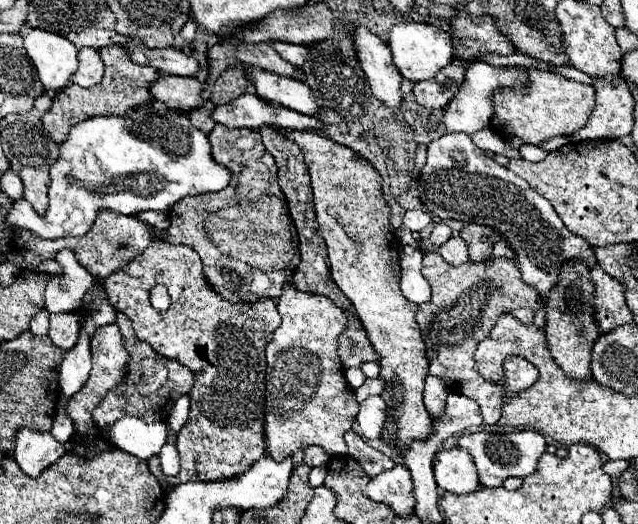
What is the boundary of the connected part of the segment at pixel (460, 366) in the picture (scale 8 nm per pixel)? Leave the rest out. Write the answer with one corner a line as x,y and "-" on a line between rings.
425,253
421,275
431,285
431,299
417,307
415,321
419,323
427,351
437,351
437,357
433,359
433,363
429,363
429,373
443,379
449,391
477,401
485,423
495,425
501,417
503,397
511,393
517,395
519,391
533,385
539,377
539,371
521,357
509,357
503,365
507,385
493,385
479,377
473,361
475,349
479,341
489,335
501,313
513,313
519,321
531,323
535,311
541,307
541,295
531,285
525,285
525,281
521,281
521,271
511,259
493,259
487,263
469,261
453,267
445,263
439,253

